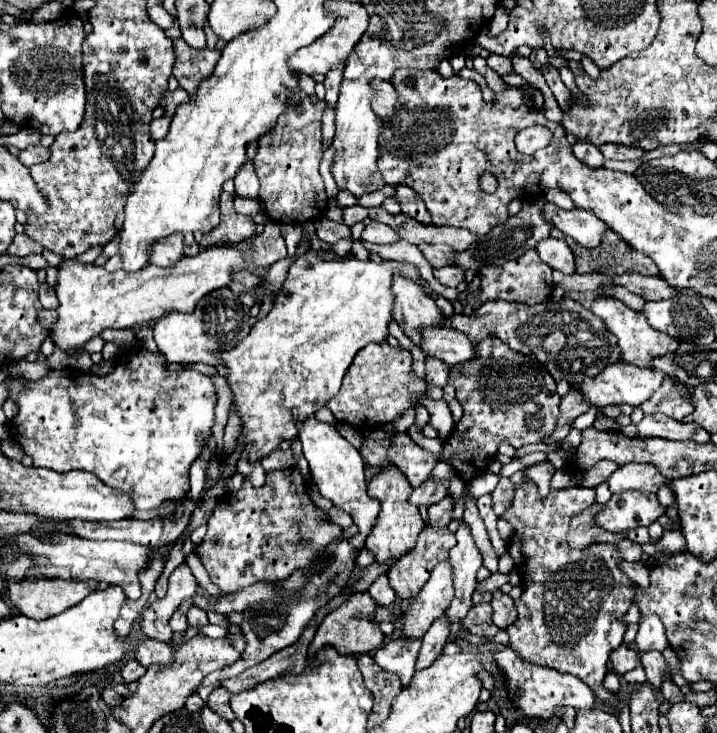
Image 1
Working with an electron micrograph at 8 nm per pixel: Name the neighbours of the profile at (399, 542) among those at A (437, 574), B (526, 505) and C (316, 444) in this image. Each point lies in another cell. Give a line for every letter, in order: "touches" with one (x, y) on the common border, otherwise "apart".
A: apart
B: apart
C: touches (378, 513)

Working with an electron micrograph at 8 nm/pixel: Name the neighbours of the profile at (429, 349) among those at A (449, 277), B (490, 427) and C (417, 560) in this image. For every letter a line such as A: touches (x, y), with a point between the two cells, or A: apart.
A: apart
B: touches (467, 360)
C: apart

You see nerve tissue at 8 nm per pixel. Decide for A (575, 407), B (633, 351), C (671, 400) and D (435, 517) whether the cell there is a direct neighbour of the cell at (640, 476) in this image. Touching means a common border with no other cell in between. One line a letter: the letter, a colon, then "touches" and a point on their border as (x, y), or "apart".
A: apart
B: apart
C: apart
D: apart

